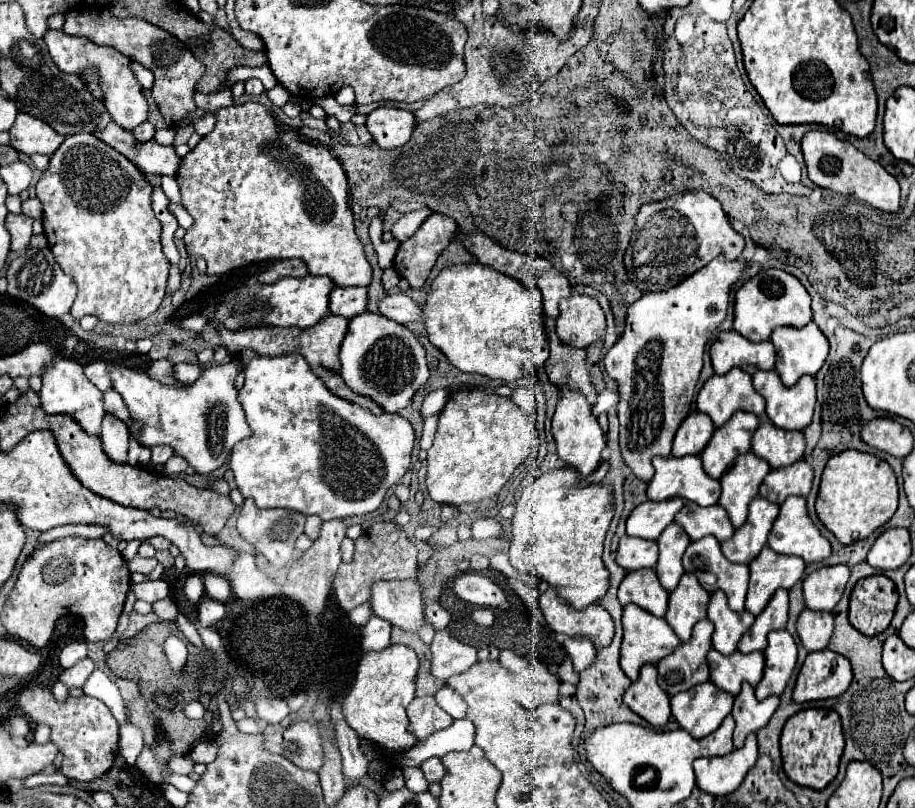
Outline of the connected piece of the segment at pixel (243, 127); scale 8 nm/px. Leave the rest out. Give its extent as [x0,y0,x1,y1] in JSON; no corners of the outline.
[176,103,372,287]

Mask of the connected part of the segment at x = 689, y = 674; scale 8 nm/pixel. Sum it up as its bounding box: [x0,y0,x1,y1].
[656,619,714,695]

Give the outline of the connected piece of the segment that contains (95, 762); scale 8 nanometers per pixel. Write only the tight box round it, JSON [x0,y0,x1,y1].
[14,685,118,781]

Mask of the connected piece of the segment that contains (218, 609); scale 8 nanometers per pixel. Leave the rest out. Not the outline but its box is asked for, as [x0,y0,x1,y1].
[198,597,226,627]

